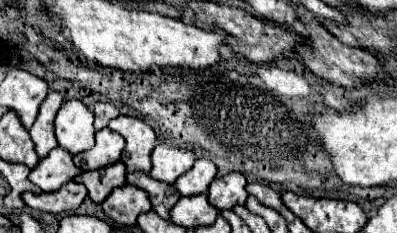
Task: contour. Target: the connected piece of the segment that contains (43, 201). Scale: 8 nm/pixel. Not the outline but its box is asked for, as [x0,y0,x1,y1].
[22,182,88,214]

